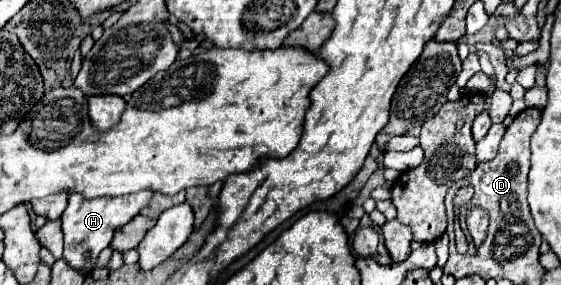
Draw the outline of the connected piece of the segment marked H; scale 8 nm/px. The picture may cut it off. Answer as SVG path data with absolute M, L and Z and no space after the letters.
M144 189L132 195L120 195L120 197L96 197L86 199L80 193L70 193L68 207L62 213L62 231L64 231L64 259L74 269L94 269L98 253L106 249L112 241L114 231L128 223L134 215L138 215L152 199L154 191Z

